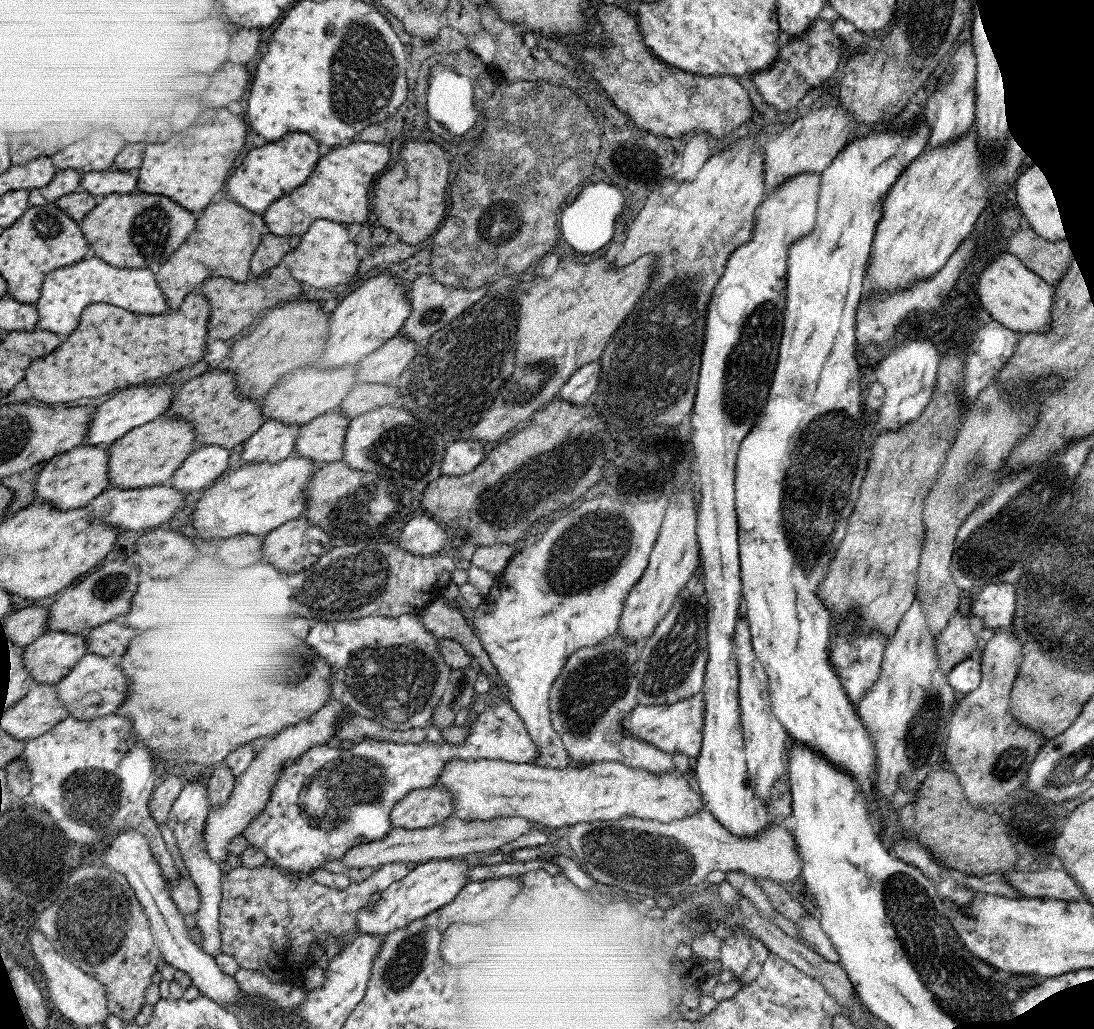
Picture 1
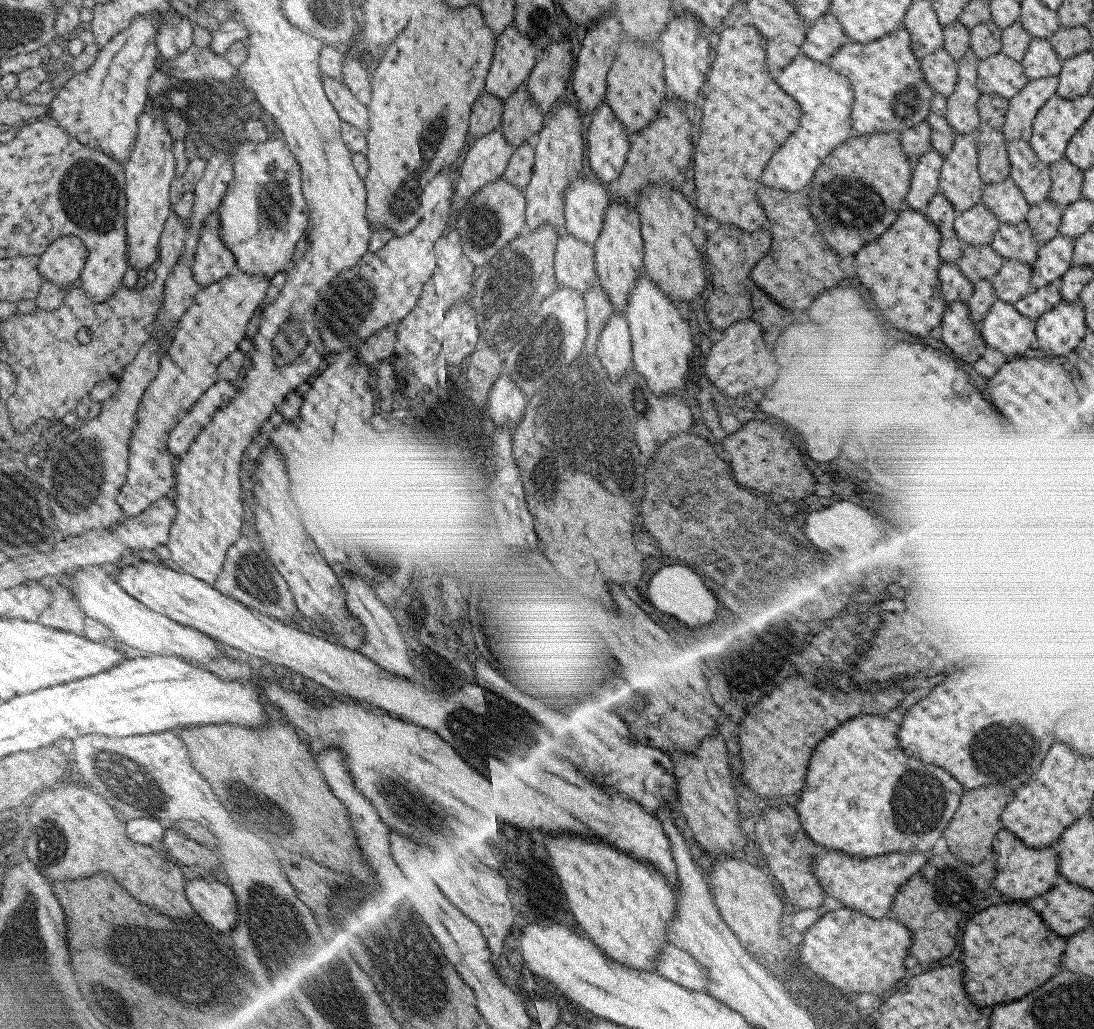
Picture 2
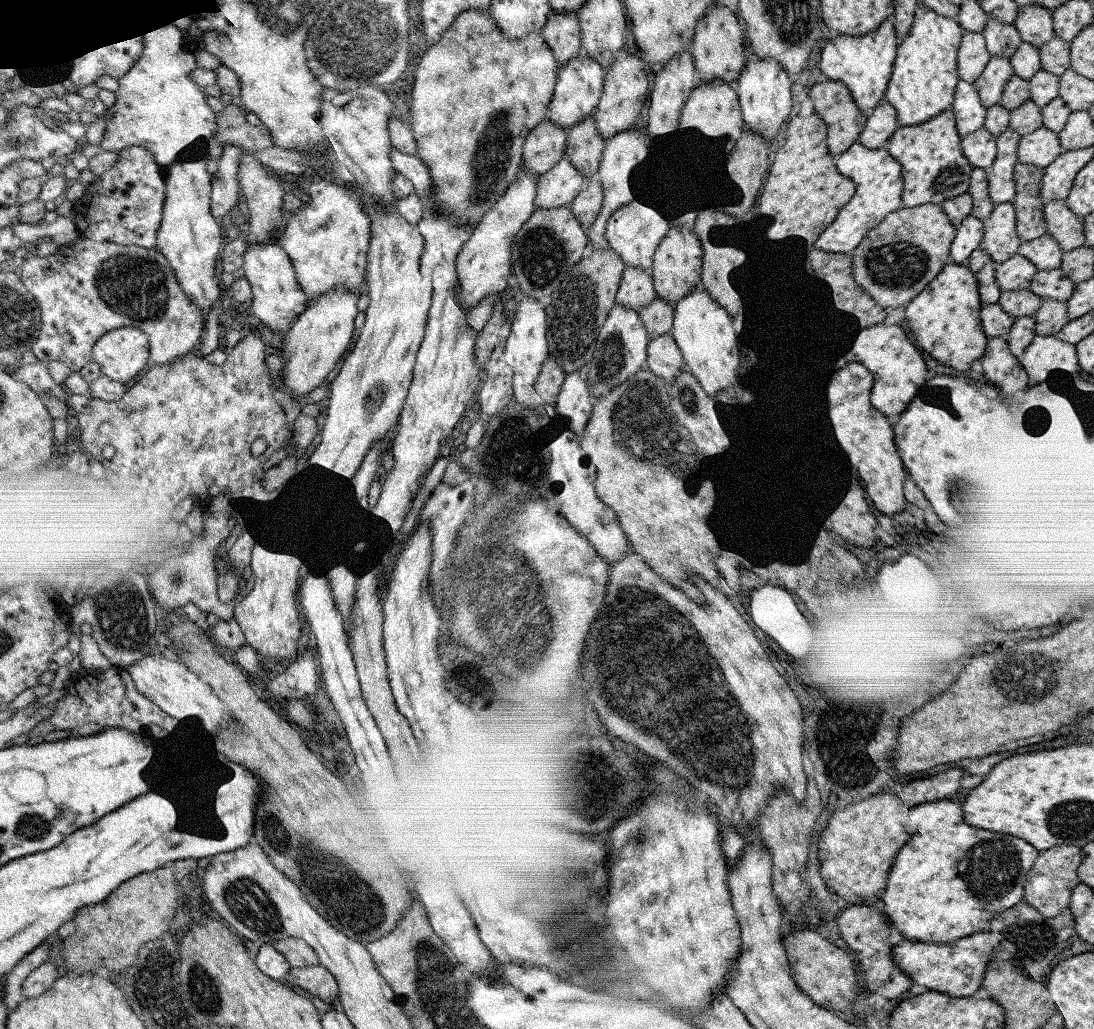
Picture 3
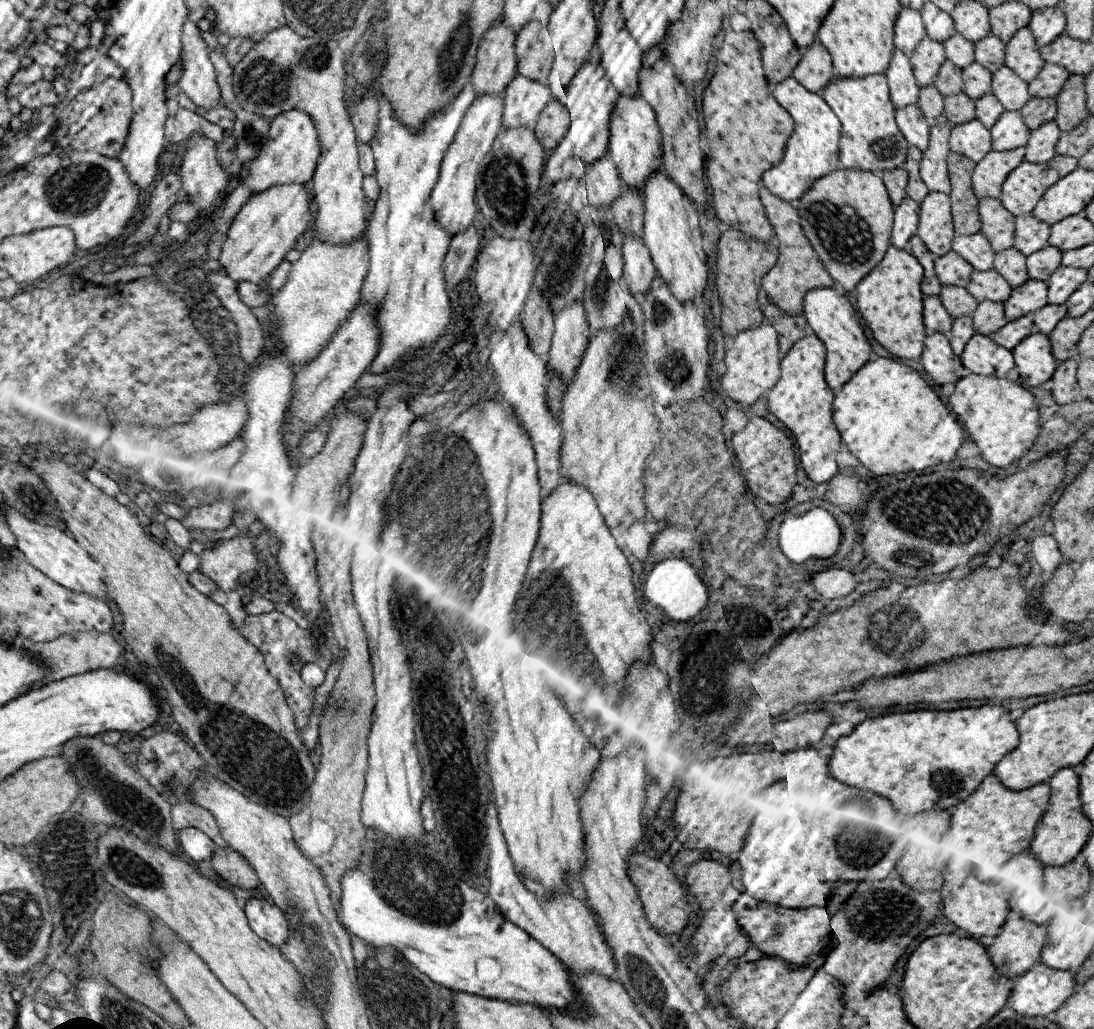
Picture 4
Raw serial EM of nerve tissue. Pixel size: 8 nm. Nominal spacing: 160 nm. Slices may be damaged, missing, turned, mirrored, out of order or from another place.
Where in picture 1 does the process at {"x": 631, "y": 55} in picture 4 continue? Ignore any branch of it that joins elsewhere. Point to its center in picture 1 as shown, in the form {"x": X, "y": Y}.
{"x": 207, "y": 464}

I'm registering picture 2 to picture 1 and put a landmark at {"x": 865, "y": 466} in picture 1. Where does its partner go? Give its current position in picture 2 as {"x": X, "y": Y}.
{"x": 415, "y": 857}

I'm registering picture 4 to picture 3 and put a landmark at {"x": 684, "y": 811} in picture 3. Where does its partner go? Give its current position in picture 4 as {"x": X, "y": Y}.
{"x": 569, "y": 760}

